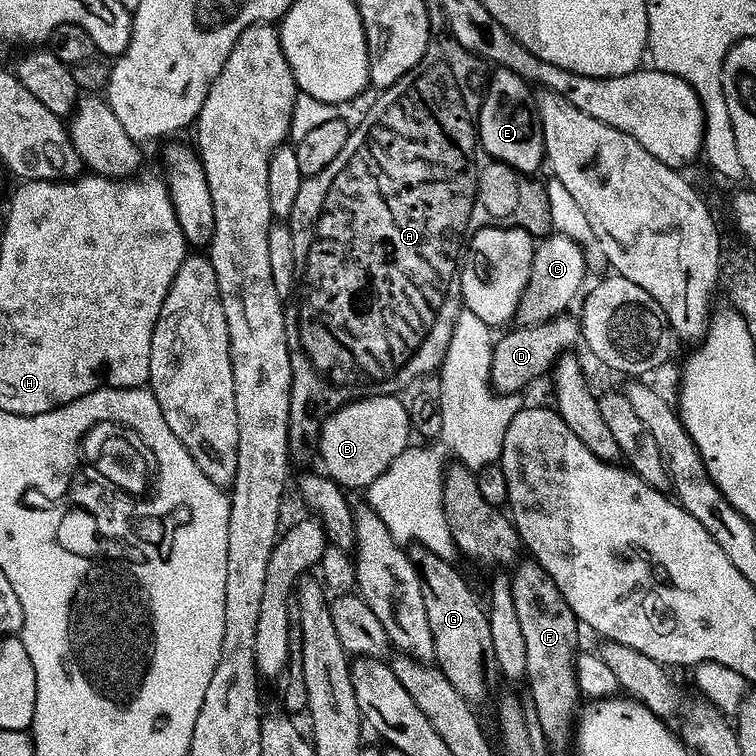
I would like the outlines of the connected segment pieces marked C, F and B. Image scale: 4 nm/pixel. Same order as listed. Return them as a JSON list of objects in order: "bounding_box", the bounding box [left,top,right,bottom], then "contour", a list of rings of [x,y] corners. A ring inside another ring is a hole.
[{"bounding_box":[514,234,586,326],"contour":[[[549,234],[543,237],[543,239],[535,245],[532,253],[532,269],[530,270],[530,278],[528,279],[528,289],[520,296],[520,305],[516,307],[514,317],[515,323],[520,326],[545,324],[546,321],[553,320],[555,316],[567,313],[569,309],[571,309],[568,307],[571,306],[572,299],[574,299],[576,295],[579,297],[582,289],[585,287],[584,272],[586,273],[584,252],[578,242],[574,242],[570,238],[559,234]]]},{"bounding_box":[510,559,582,744],"contour":[[[524,559],[515,565],[516,573],[511,573],[510,579],[514,610],[518,610],[518,623],[522,625],[522,638],[526,642],[526,685],[545,738],[552,744],[564,744],[567,740],[569,743],[582,700],[574,663],[578,621],[544,567],[537,560]]]},{"bounding_box":[318,395,413,490],"contour":[[[399,395],[366,396],[363,400],[352,400],[330,413],[320,425],[318,441],[318,460],[324,463],[323,471],[330,479],[345,490],[351,488],[367,489],[410,446],[408,436],[413,435],[412,425],[408,423],[408,405]]]}]

